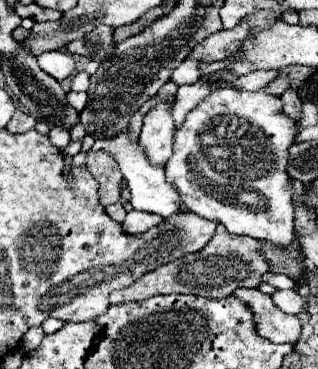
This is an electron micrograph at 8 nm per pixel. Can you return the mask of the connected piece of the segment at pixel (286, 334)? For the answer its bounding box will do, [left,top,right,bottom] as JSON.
[234,287,302,345]

